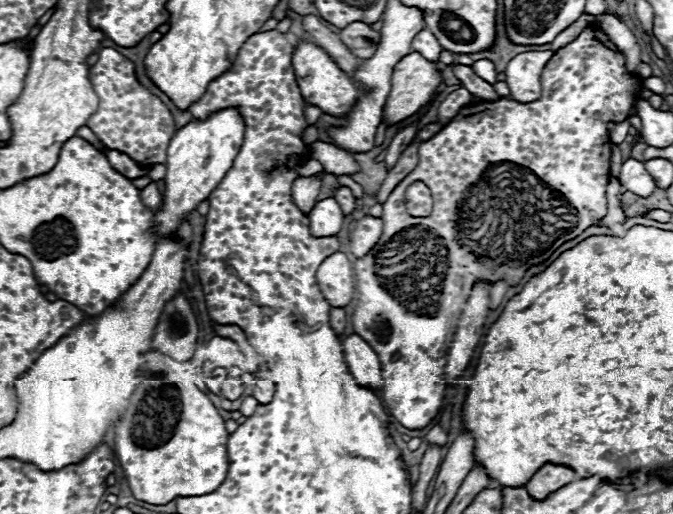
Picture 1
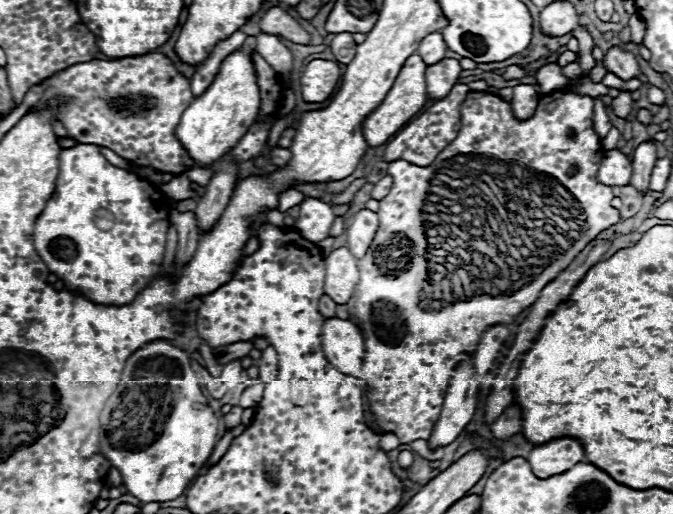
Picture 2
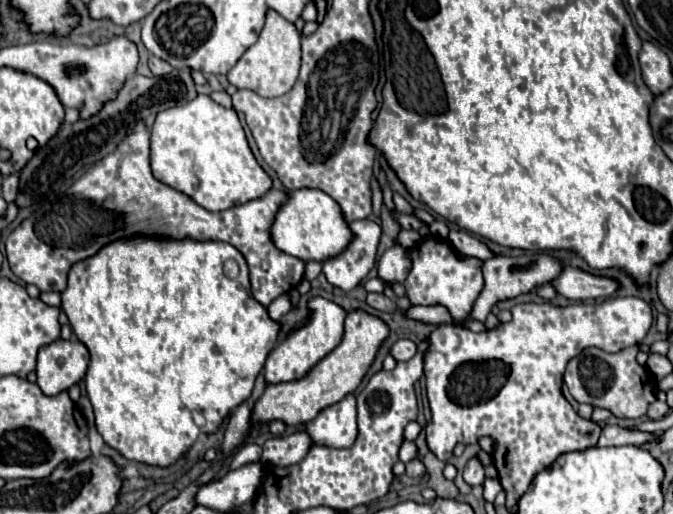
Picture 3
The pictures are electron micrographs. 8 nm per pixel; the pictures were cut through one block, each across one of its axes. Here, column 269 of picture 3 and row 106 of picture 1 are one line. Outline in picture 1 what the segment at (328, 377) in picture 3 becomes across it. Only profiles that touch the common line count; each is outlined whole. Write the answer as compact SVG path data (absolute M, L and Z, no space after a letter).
M420 52L406 54L392 74L392 90L384 106L388 124L396 124L424 106L442 82L440 64L428 62Z

